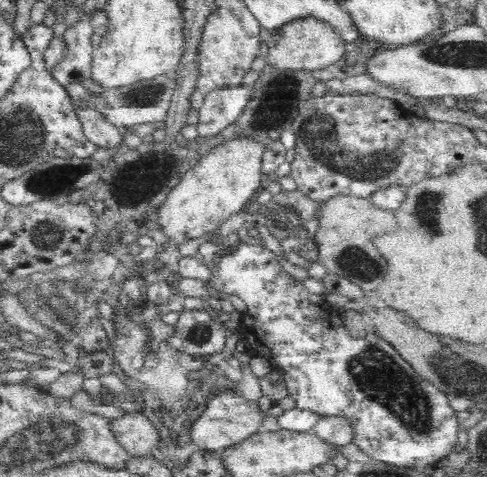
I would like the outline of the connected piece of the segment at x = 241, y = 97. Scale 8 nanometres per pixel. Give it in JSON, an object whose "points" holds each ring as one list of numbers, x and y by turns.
{"points":[[243,83,237,87,220,88,206,95,204,104,198,109,198,135,202,138,218,136,242,114,251,100,252,85]]}

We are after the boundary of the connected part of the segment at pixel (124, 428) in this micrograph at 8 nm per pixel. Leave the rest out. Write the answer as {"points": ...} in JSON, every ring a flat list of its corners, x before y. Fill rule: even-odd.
{"points":[[140,412,124,413,106,421,114,438,130,453,130,456,152,455,151,448,159,441,158,429]]}

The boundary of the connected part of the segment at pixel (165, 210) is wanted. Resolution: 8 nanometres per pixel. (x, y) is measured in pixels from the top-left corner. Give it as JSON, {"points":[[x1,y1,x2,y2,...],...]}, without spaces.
{"points":[[247,136,227,140,224,144,219,144,205,152,205,155,199,158,193,167,190,166,186,174,182,175,180,182,168,194,166,202,156,209,162,232,166,234,166,237,175,245,190,239,200,239,206,233,214,232,219,226,222,226,232,214,238,214,240,210,245,209,261,187,264,175,262,170,264,152,266,152,264,141]]}

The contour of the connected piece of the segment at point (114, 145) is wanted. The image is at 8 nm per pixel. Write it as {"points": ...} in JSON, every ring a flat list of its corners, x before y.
{"points":[[76,108,76,114,81,120,86,138,97,147,106,148,118,152,122,148,124,138,121,131,111,124,103,121,103,116,98,110,80,110]]}

